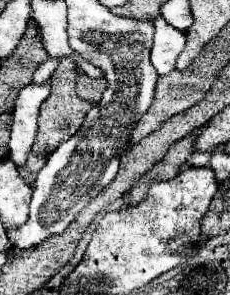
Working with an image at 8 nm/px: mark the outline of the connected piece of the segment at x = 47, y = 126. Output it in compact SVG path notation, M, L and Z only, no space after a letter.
M65 58L65 60L59 62L59 66L53 74L51 96L41 104L41 110L39 110L39 118L37 118L39 132L37 132L37 138L35 138L35 144L33 144L33 154L49 156L63 140L71 138L79 130L85 114L93 108L93 104L77 98L77 94L75 94L75 80L77 80L79 74L81 74L81 70L75 66L73 60Z

